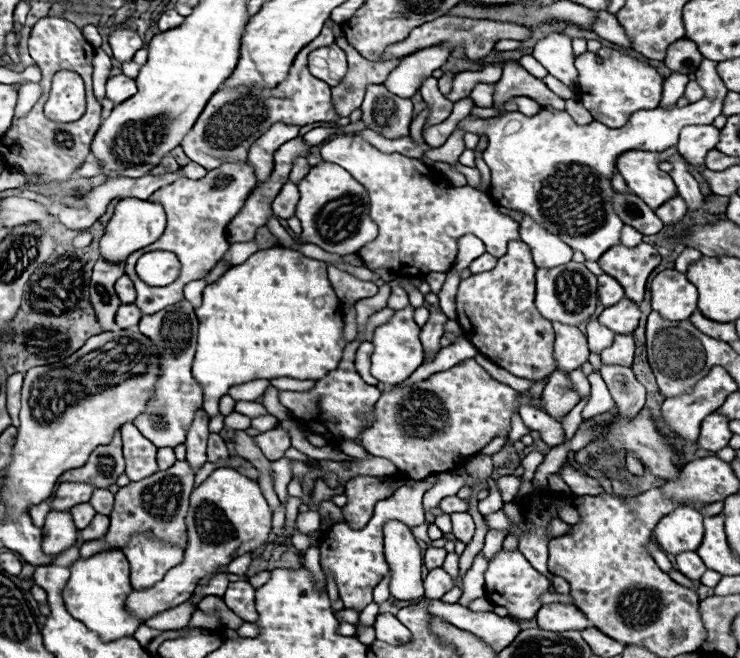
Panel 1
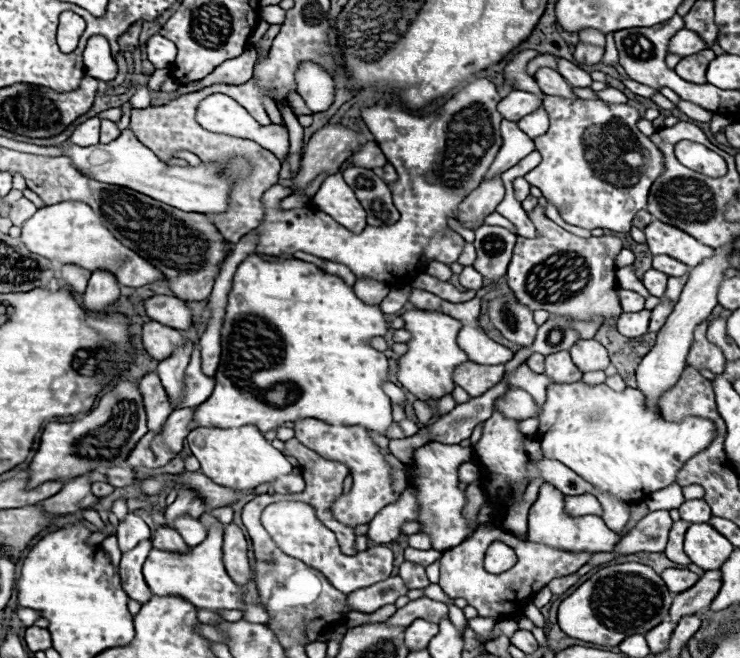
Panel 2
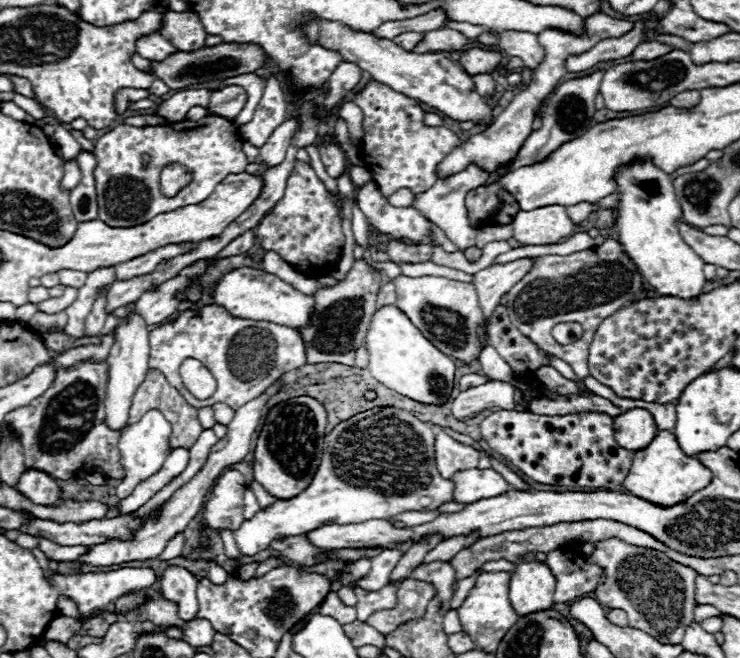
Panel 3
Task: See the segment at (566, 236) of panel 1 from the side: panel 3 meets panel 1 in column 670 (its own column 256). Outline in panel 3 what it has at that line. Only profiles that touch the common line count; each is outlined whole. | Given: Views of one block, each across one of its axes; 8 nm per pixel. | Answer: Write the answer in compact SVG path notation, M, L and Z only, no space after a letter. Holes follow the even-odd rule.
M274 75L266 79L266 86L250 124L240 126L240 134L256 148L264 146L268 136L280 126L286 118L287 101Z

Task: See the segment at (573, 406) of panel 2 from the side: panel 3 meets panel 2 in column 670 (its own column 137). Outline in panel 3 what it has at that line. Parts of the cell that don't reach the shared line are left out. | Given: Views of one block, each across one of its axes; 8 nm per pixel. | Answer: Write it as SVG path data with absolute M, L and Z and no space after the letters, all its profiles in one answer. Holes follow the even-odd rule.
M148 410L140 418L140 422L136 422L136 424L128 426L128 430L124 430L124 434L120 436L118 448L120 448L120 454L122 454L122 464L124 464L124 470L126 470L126 478L116 488L118 498L130 496L132 490L142 480L150 478L152 474L156 474L162 468L166 456L170 454L170 446L168 446L170 434L172 434L172 426L170 426L170 422L164 418L164 414L160 410Z

